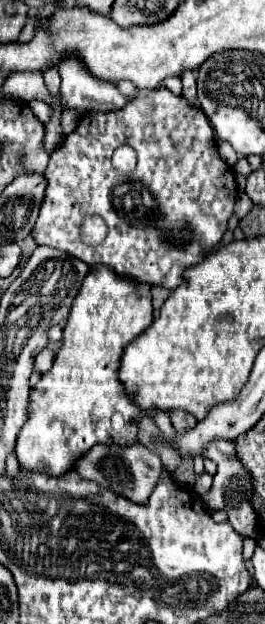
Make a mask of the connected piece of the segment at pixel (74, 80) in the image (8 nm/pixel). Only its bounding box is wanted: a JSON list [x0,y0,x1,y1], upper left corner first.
[57,54,133,112]

